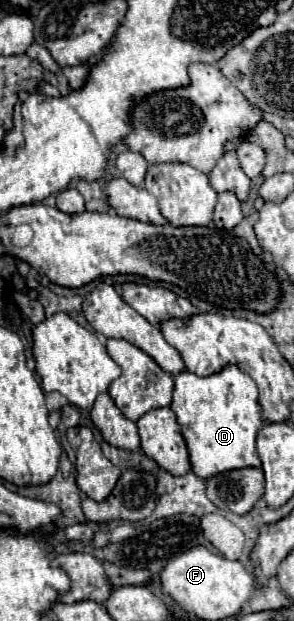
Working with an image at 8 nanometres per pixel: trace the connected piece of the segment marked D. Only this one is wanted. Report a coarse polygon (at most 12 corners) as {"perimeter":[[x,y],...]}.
{"perimeter":[[177,374],[171,410],[203,480],[261,466],[257,384]]}

